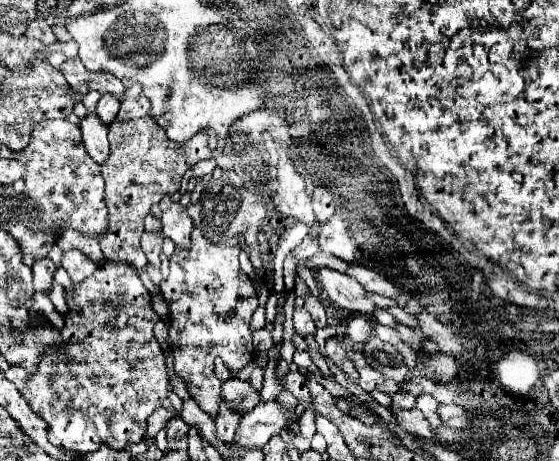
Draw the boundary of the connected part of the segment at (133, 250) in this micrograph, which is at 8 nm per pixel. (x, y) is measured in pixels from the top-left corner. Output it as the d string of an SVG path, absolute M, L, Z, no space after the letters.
M132 83L124 89L120 111L108 125L110 157L100 165L106 181L104 201L108 207L108 231L100 235L98 243L108 261L130 261L138 269L146 265L146 255L140 249L140 237L144 233L144 217L152 203L158 203L164 195L172 195L180 189L180 179L200 159L212 159L208 147L208 133L200 129L192 139L176 143L164 135L164 129L148 115L150 103L140 91L140 83Z

